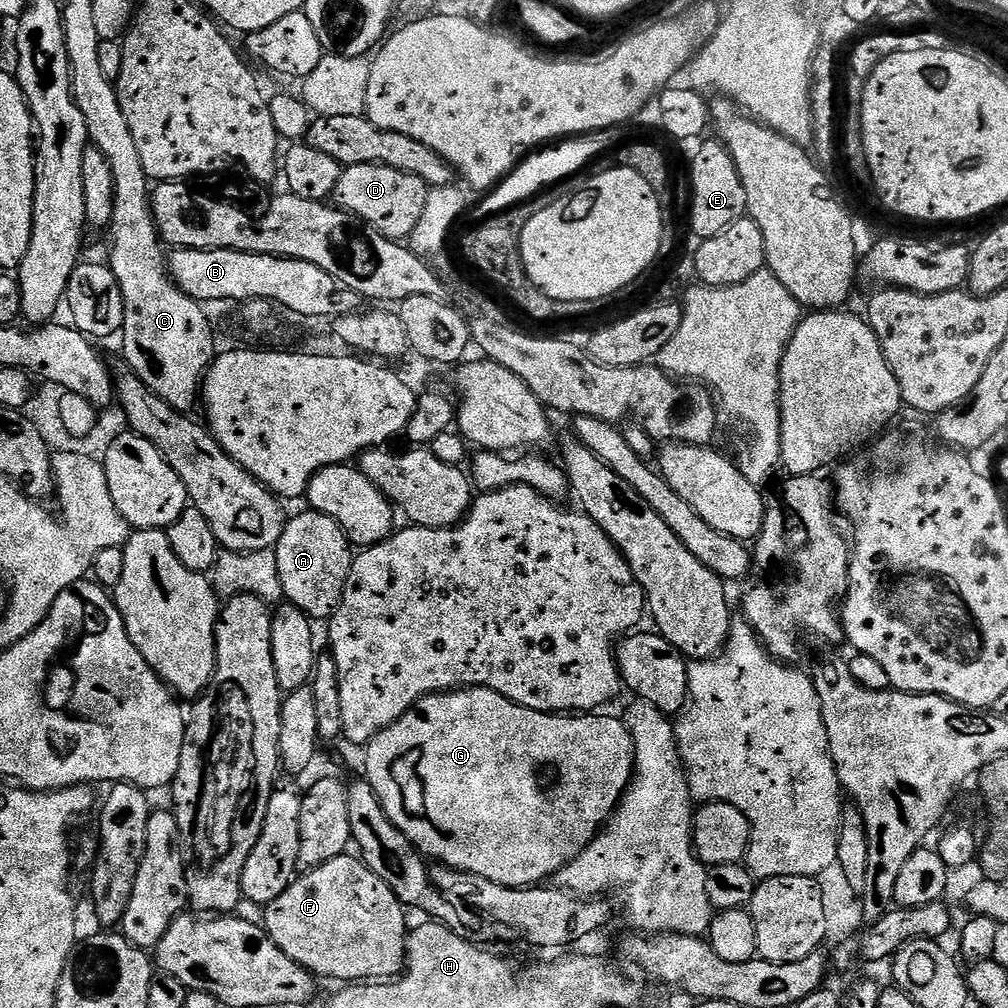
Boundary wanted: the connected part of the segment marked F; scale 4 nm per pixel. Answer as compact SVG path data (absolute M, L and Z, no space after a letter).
M339 856L297 875L292 885L264 908L262 927L282 954L290 954L290 958L313 977L333 976L336 980L344 980L340 982L384 982L399 976L406 967L410 923L404 917L405 906L386 882L382 882L360 858L353 856Z

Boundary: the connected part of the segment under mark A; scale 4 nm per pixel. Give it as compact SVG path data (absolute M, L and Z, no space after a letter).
M303 510L289 519L275 546L278 558L278 578L282 582L284 600L302 610L313 622L327 621L338 610L346 590L346 578L354 559L354 548L348 535L321 512Z

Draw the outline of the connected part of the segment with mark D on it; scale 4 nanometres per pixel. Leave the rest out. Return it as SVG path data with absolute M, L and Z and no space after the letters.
M350 164L340 173L334 200L337 205L361 216L386 238L404 242L411 237L414 226L418 226L418 218L422 218L428 190L427 182L414 174L404 174L402 170L381 164Z

